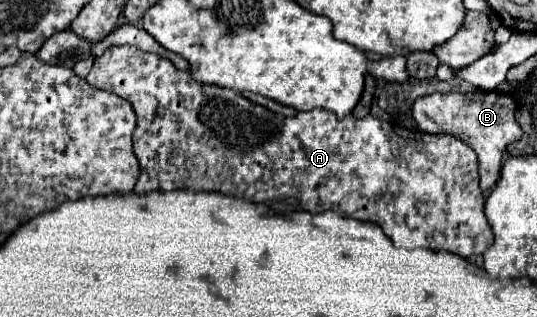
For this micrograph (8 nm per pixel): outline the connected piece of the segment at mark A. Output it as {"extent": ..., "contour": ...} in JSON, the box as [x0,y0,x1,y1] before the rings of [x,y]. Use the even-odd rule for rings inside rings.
{"extent":[86,45,494,259],"contour":[[[134,45],[112,47],[110,51],[106,51],[102,57],[98,57],[94,61],[94,67],[86,79],[98,89],[104,89],[108,93],[116,93],[116,95],[124,97],[126,101],[132,103],[132,107],[136,111],[138,125],[134,131],[134,155],[138,157],[138,163],[140,163],[140,177],[134,187],[136,193],[148,193],[148,191],[156,191],[156,189],[172,191],[172,189],[190,189],[192,187],[194,191],[216,191],[216,193],[226,193],[226,195],[234,195],[234,197],[244,197],[254,203],[296,197],[296,199],[300,199],[302,207],[310,213],[324,213],[328,209],[340,209],[340,213],[344,217],[354,217],[358,221],[370,221],[370,223],[380,225],[384,235],[394,243],[394,247],[404,247],[404,249],[426,247],[432,251],[444,249],[444,251],[456,253],[464,259],[470,259],[472,255],[482,255],[494,243],[494,233],[492,233],[492,229],[486,221],[486,215],[484,215],[484,195],[478,185],[478,159],[476,159],[474,151],[466,143],[462,143],[458,137],[428,135],[428,133],[418,131],[406,139],[398,133],[398,127],[394,127],[388,121],[376,119],[372,115],[366,115],[362,119],[354,119],[352,115],[346,115],[344,119],[338,119],[332,111],[326,111],[326,109],[312,109],[308,113],[298,113],[296,117],[284,117],[284,115],[268,111],[262,105],[256,105],[256,103],[244,99],[236,91],[198,83],[190,77],[188,71],[176,69],[166,57],[142,51]]]}

